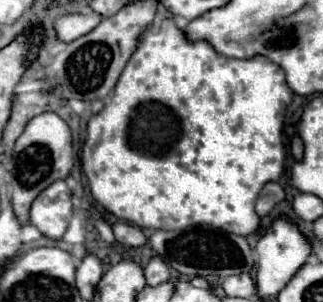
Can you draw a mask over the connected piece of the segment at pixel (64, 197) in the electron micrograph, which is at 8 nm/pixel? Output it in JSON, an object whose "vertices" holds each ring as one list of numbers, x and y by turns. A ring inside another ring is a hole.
{"vertices":[[63,180,53,182,31,206,29,222,51,240,61,240,71,220,71,192]]}

